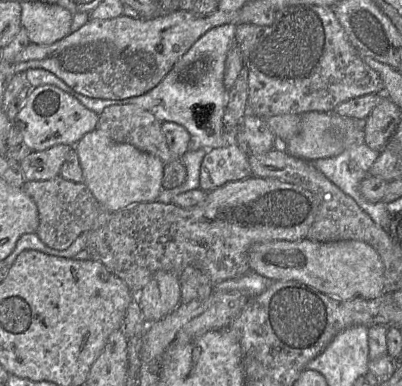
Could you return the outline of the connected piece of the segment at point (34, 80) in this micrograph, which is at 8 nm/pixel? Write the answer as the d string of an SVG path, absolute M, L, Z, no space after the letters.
M224 24L208 30L202 35L191 48L183 54L173 65L172 69L163 78L163 80L154 88L143 95L129 97L126 99L98 99L84 96L75 92L64 81L58 78L55 74L41 68L28 69L24 72L27 84L32 88L42 85L54 85L64 92L75 97L81 104L89 110L100 116L102 111L112 105L137 105L152 113L161 123L165 121L175 122L182 125L190 134L193 146L200 146L205 149L213 149L218 147L226 147L236 143L236 128L226 128L223 125L223 114L227 104L228 90L224 86L224 68L227 54L233 43L235 42L236 24Z

